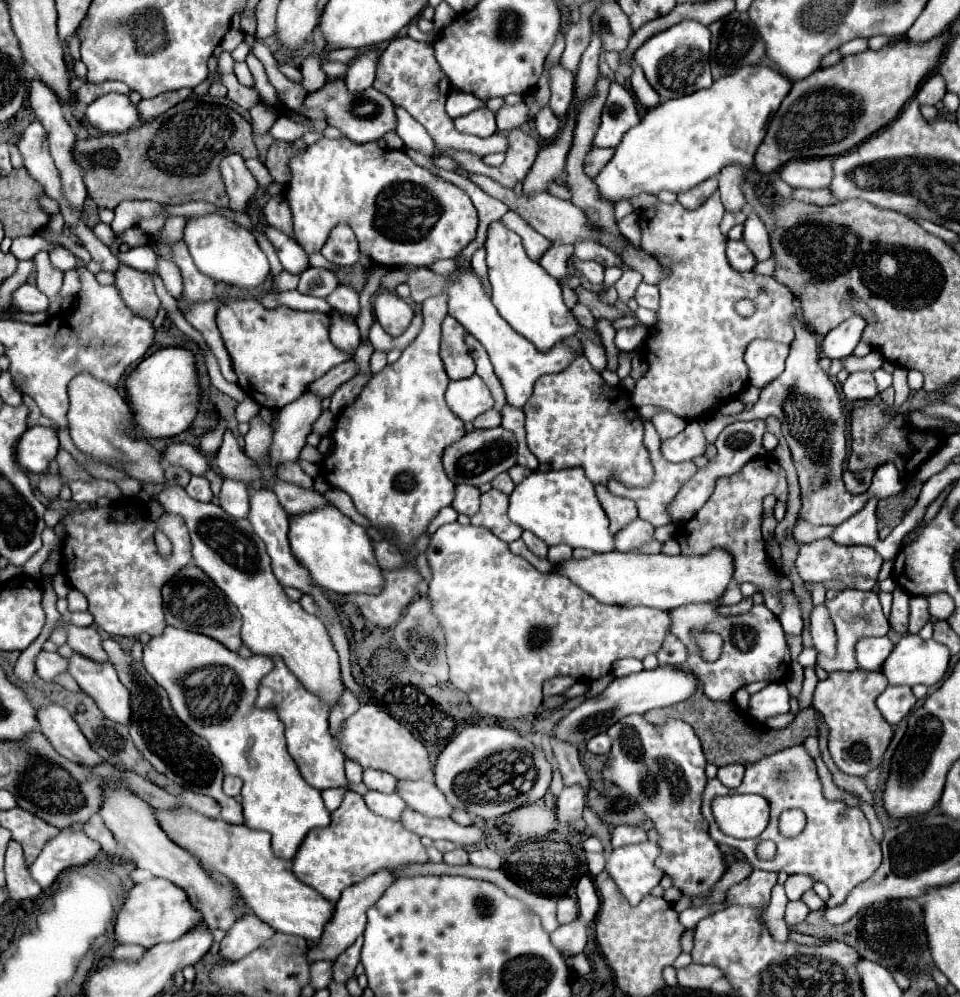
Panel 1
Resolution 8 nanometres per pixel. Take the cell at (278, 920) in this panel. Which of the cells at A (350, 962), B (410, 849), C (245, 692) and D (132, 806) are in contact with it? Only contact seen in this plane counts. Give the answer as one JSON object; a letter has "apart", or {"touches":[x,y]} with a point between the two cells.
{"A":"apart","B":{"touches":[310,885]},"C":{"touches":[270,841]},"D":{"touches":[177,843]}}

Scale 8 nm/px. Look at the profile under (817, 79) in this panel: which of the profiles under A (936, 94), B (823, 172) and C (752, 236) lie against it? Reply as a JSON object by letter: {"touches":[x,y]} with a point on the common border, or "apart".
{"A":{"touches":[922,82]},"B":{"touches":[803,156]},"C":"apart"}

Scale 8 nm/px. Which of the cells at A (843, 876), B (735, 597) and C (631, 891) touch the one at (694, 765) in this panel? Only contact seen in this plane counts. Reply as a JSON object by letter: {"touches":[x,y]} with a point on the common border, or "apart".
{"A":{"touches":[704,817]},"B":"apart","C":{"touches":[656,857]}}

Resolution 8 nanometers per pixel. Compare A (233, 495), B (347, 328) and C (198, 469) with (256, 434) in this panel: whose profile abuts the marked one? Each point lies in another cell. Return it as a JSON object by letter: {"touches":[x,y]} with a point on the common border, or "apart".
{"A":"apart","B":"apart","C":"apart"}

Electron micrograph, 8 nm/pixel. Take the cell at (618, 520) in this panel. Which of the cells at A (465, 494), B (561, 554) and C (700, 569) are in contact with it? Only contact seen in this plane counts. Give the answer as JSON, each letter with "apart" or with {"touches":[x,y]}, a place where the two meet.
{"A":"apart","B":"apart","C":"apart"}

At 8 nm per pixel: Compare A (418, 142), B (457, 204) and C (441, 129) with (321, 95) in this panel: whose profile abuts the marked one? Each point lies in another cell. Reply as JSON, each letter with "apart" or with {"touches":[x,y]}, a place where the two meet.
{"A":{"touches":[395,117]},"B":{"touches":[359,143]},"C":{"touches":[384,94]}}

